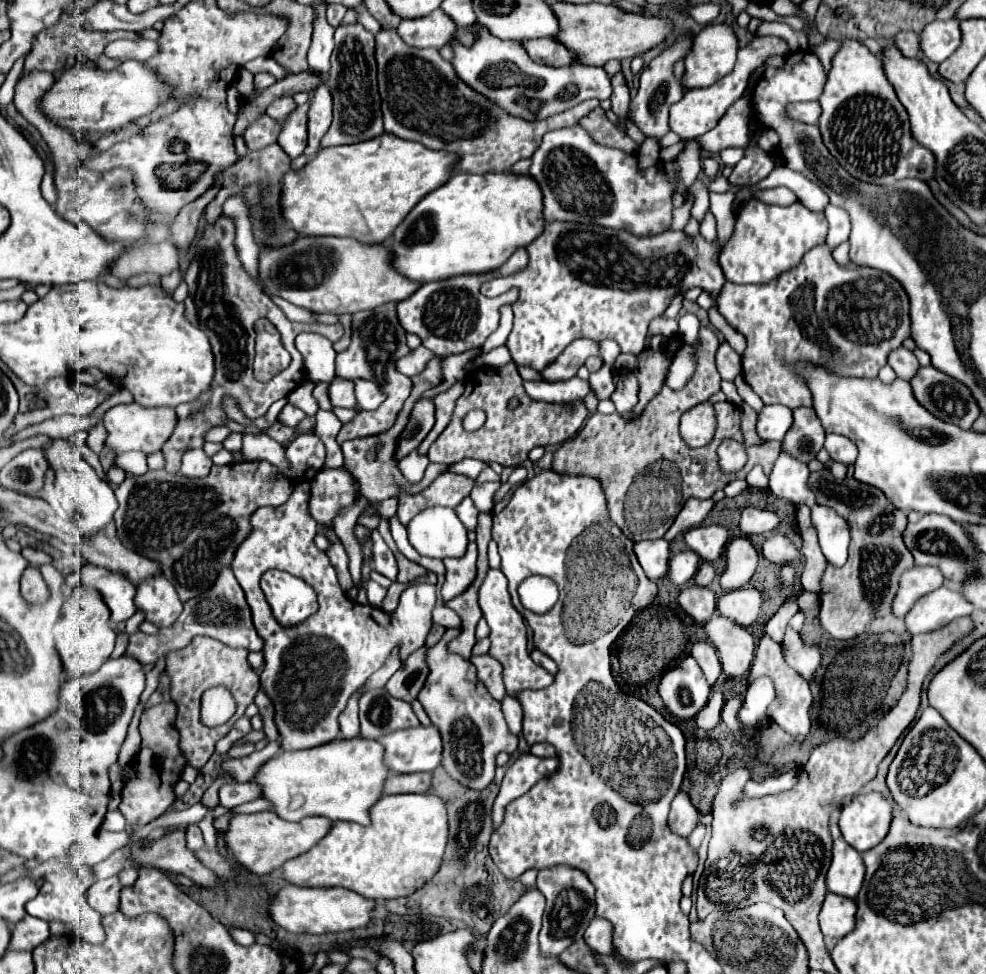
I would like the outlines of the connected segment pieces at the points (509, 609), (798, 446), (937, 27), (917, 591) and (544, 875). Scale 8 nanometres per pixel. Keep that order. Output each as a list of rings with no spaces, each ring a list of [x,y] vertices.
[[[489,570],[483,586],[479,588],[479,606],[483,610],[483,616],[491,628],[489,640],[491,640],[491,650],[489,654],[497,658],[503,664],[503,682],[507,688],[507,694],[521,692],[525,688],[541,688],[543,672],[533,664],[527,652],[527,636],[525,636],[525,620],[523,616],[513,608],[509,592],[507,592],[507,578],[501,570]]]
[[[795,408],[793,426],[783,438],[783,452],[795,460],[809,464],[817,458],[817,452],[823,448],[825,430],[813,408]]]
[[[957,18],[935,20],[927,28],[923,28],[923,54],[925,58],[941,64],[961,46],[961,28]]]
[[[913,566],[907,570],[899,582],[899,594],[895,594],[895,614],[905,616],[913,604],[927,592],[937,590],[945,584],[943,574],[933,566]]]
[[[551,866],[539,870],[537,888],[547,898],[543,928],[539,934],[541,950],[543,954],[561,954],[575,940],[583,938],[589,922],[595,918],[595,888],[583,870],[571,866]]]

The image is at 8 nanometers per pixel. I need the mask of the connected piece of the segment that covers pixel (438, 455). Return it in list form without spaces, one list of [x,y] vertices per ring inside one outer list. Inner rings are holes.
[[[507,364],[503,368],[477,368],[467,374],[465,378],[465,392],[457,400],[453,420],[445,428],[445,432],[431,444],[427,456],[431,462],[453,466],[465,458],[477,458],[483,462],[499,462],[501,466],[517,466],[527,460],[527,454],[535,446],[555,446],[571,436],[585,424],[589,412],[585,410],[583,402],[575,404],[549,404],[537,402],[527,396],[523,390],[523,380],[515,368],[515,364]],[[517,396],[521,406],[515,410],[507,408],[507,400]],[[471,408],[483,408],[487,414],[487,422],[483,428],[475,432],[467,432],[461,422],[463,416]]]

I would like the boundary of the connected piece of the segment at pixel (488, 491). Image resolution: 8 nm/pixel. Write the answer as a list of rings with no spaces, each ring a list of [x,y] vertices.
[[[475,484],[471,490],[471,500],[475,502],[475,506],[479,511],[488,512],[493,509],[493,494],[499,488],[499,484]]]

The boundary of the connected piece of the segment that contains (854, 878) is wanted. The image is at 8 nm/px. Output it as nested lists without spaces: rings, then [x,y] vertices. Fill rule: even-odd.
[[[843,838],[835,840],[833,844],[835,850],[827,872],[827,888],[833,894],[855,898],[861,890],[861,882],[865,876],[861,854],[853,846],[849,846]]]

